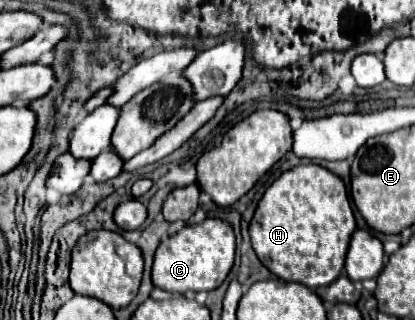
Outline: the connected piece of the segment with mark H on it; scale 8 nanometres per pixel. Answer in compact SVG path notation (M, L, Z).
M298 164L282 172L264 192L250 220L250 242L274 276L316 290L340 276L354 228L344 182L318 164Z

